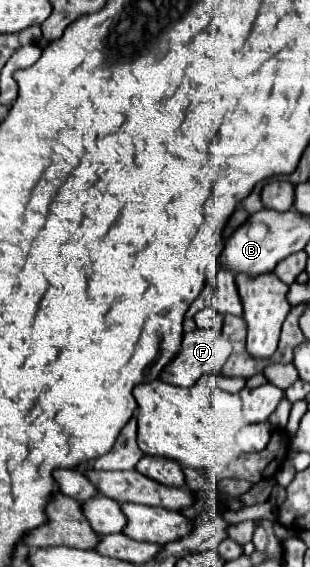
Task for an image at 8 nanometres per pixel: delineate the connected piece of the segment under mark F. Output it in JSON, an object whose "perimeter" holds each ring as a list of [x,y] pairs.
{"perimeter":[[[192,330],[184,334],[180,354],[162,370],[160,380],[176,386],[194,386],[204,374],[220,374],[232,344],[214,330]]]}

